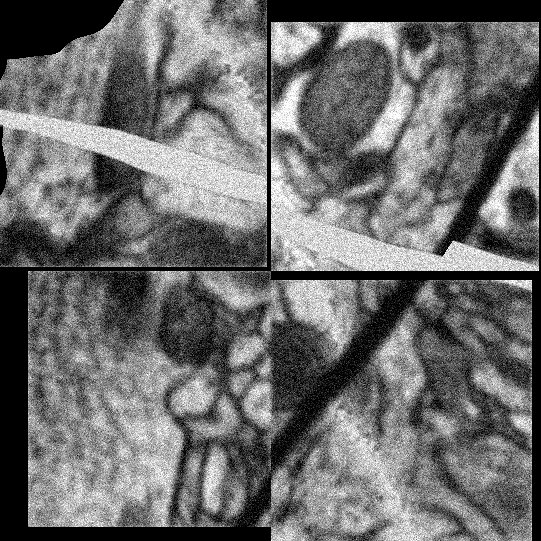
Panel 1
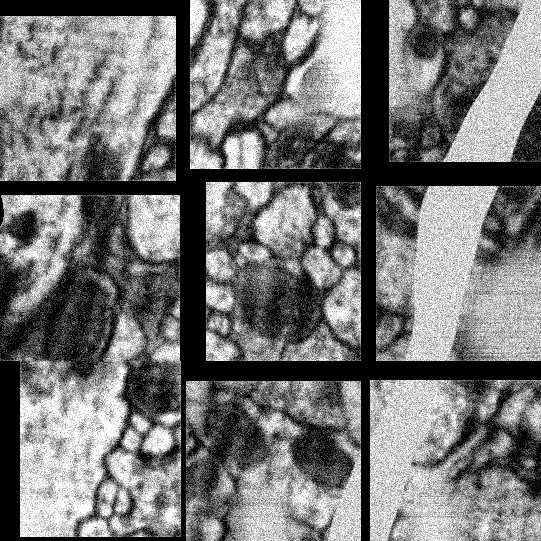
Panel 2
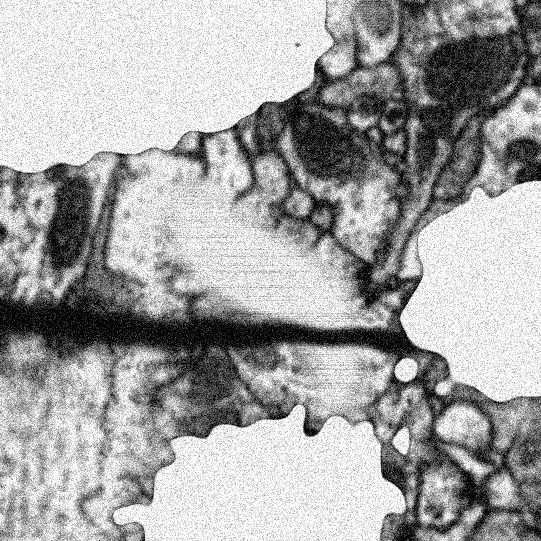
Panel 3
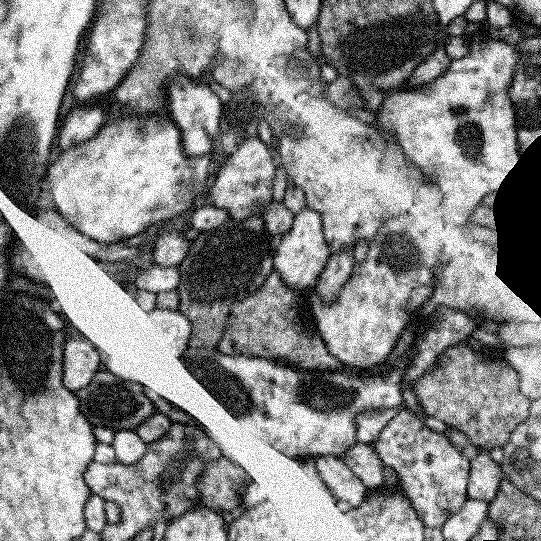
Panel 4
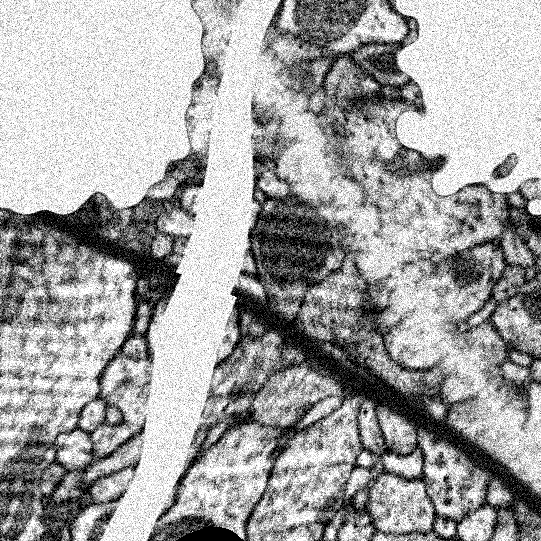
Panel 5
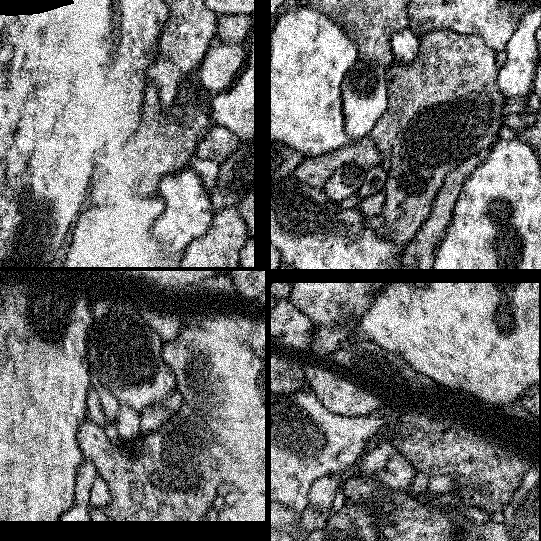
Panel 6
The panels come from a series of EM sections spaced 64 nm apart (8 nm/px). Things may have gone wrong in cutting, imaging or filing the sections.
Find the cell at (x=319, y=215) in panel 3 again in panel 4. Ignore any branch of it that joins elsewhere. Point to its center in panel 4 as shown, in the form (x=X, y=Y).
(x=294, y=198)

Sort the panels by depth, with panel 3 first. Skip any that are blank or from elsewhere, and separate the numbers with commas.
3, 6, 2, 4, 5, 1

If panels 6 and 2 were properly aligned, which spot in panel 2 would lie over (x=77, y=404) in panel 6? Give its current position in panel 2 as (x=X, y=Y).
(x=109, y=433)

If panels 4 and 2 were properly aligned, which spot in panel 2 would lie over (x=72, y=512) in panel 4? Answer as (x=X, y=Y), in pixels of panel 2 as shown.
(x=84, y=497)

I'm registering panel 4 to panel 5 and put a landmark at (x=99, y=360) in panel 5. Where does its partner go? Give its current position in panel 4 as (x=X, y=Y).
(x=78, y=466)

